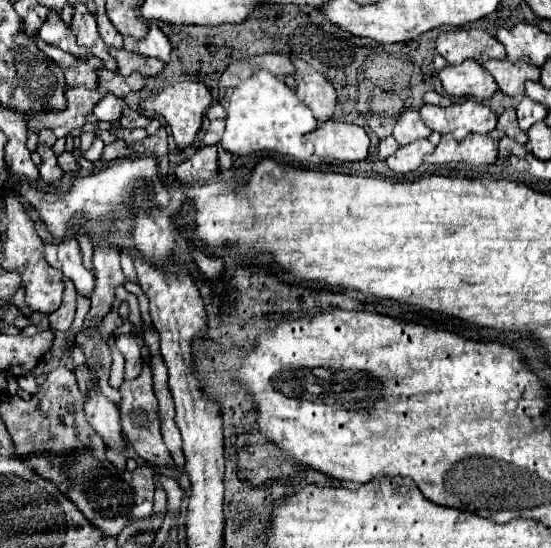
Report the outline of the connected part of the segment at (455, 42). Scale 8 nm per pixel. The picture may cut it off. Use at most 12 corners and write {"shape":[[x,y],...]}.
{"shape":[[477,28],[439,32],[447,64],[505,58],[495,36]]}

